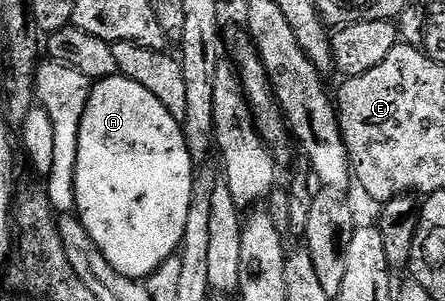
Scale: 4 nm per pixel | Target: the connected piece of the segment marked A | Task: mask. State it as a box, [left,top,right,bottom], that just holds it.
[74,76,196,280]

